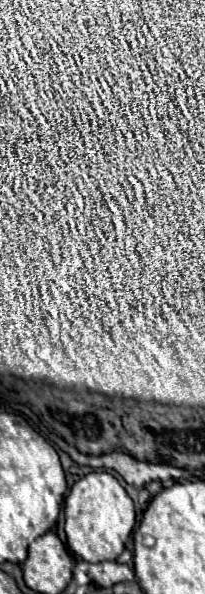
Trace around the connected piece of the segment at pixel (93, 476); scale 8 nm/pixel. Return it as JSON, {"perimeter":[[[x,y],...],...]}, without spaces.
{"perimeter":[[[91,472],[73,484],[65,498],[67,546],[87,562],[115,560],[135,526],[135,506],[119,480],[109,472]]]}

